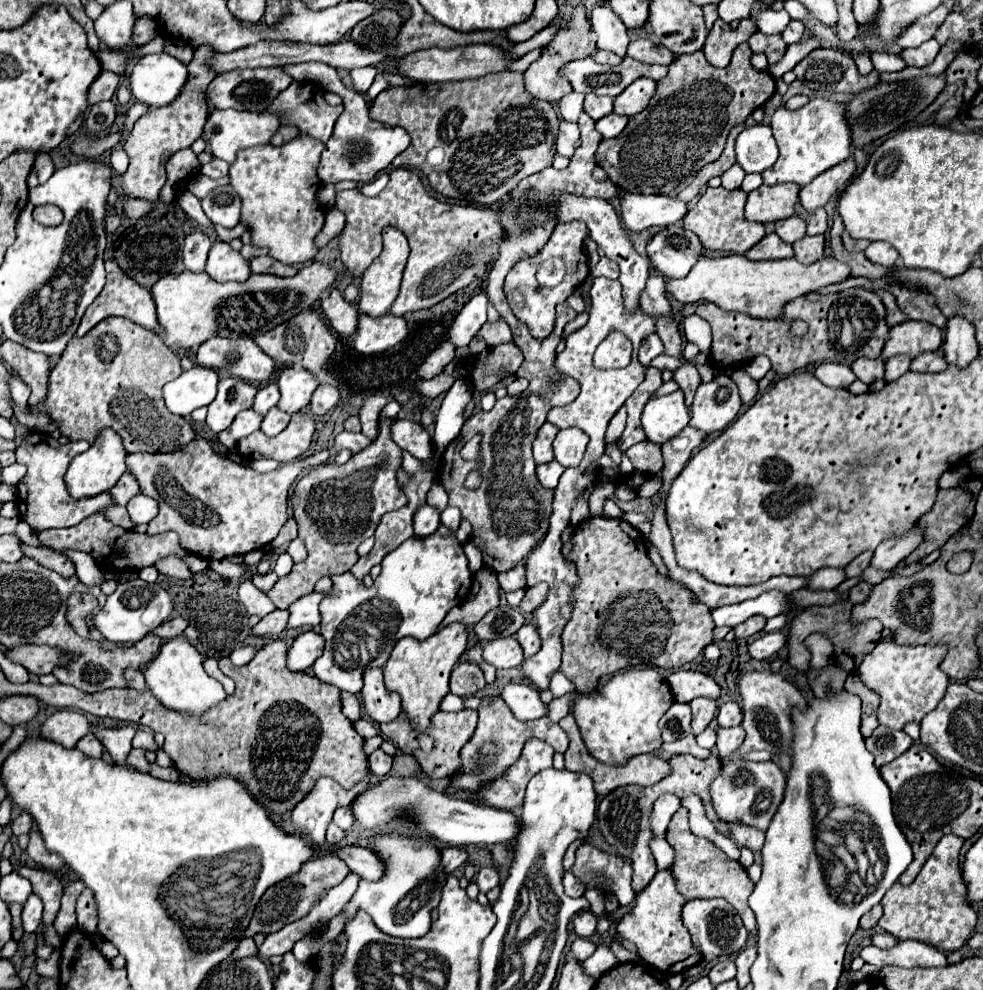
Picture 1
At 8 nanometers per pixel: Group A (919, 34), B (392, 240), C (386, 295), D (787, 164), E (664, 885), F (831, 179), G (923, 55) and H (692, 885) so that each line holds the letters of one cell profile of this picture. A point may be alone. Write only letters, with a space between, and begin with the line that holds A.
A
B C
D
E
F
G
H

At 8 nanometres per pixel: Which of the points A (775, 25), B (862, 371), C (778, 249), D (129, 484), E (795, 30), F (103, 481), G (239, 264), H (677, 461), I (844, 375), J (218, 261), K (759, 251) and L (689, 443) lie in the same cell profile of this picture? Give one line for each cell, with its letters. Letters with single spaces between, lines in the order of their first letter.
A
B
C K
D
E
F
G J
H L
I

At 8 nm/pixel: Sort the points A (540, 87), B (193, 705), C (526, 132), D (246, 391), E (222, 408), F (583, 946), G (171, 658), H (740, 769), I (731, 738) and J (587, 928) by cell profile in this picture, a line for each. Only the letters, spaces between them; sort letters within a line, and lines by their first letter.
A
B G
C
D E
F
H
I
J

